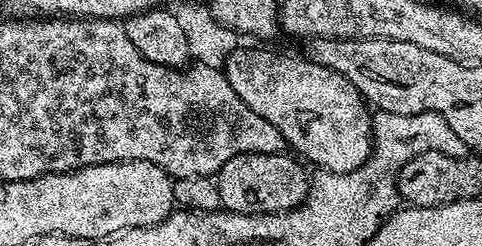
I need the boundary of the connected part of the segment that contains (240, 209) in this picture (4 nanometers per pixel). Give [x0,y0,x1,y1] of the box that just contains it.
[215,153,310,215]

